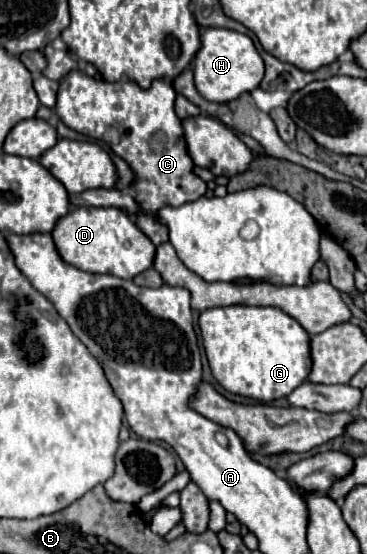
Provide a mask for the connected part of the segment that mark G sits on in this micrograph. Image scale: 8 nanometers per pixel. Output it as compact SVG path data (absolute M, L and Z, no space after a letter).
M214 307L200 313L198 325L212 375L230 393L268 403L288 397L310 375L310 335L276 307Z

